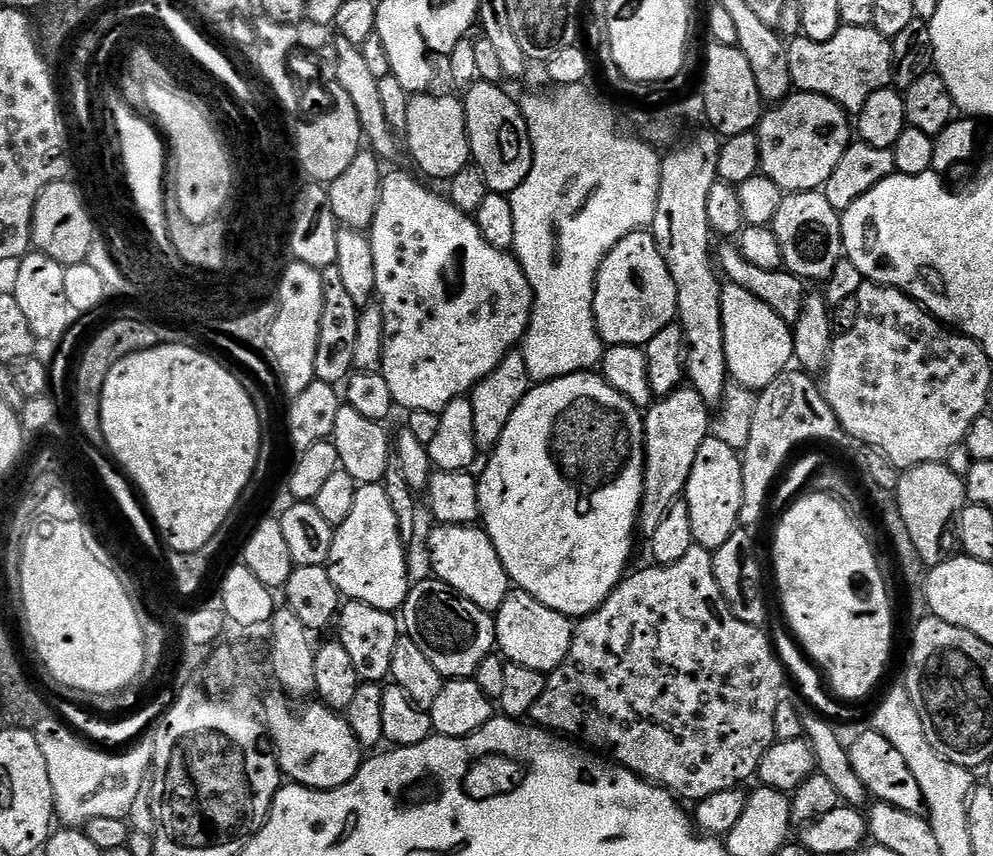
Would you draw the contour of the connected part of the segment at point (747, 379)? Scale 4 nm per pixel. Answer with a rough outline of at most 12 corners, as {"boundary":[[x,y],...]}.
{"boundary":[[720,290],[728,375],[762,390],[793,363],[792,328],[750,290]]}

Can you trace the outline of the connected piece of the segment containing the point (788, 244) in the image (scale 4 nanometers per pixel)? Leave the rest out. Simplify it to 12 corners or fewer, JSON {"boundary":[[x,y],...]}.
{"boundary":[[823,191],[787,193],[770,225],[784,268],[827,281],[844,250]]}

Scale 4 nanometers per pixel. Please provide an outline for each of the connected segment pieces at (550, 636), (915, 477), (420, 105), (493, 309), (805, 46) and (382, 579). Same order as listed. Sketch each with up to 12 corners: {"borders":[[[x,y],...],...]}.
{"borders":[[[510,590],[494,613],[509,664],[552,672],[574,624]],[[944,462],[901,471],[894,495],[925,566],[966,503]],[[416,94],[406,152],[429,181],[451,180],[472,151],[464,106]],[[423,179],[370,229],[393,405],[443,412],[523,341],[511,251]],[[841,26],[787,41],[799,91],[859,114],[892,84],[892,41]],[[383,483],[359,485],[326,565],[341,597],[395,613],[410,587]]]}

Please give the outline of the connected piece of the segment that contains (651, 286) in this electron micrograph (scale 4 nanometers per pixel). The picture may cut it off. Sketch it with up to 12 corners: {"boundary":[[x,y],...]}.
{"boundary":[[651,231],[608,251],[594,318],[605,345],[647,346],[677,319]]}

